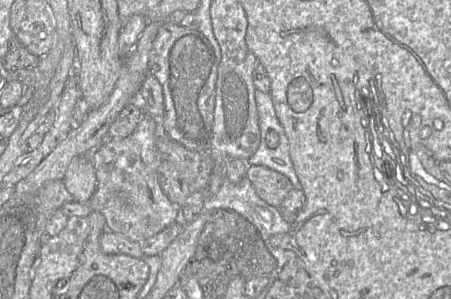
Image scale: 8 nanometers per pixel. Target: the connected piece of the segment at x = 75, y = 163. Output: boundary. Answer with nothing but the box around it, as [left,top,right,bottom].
[63,155,97,203]

